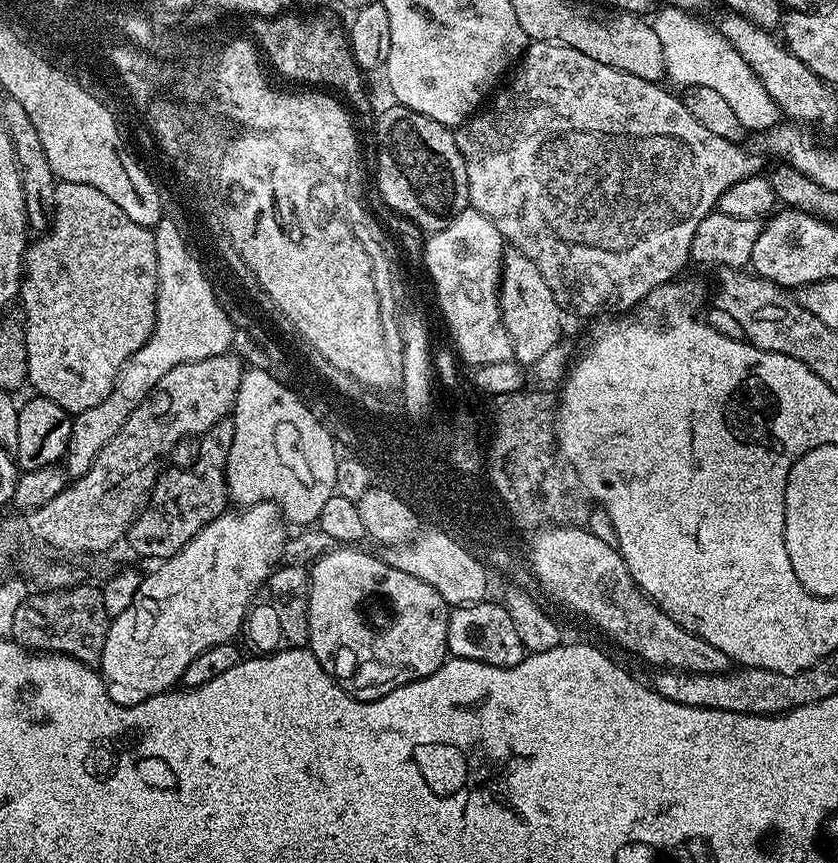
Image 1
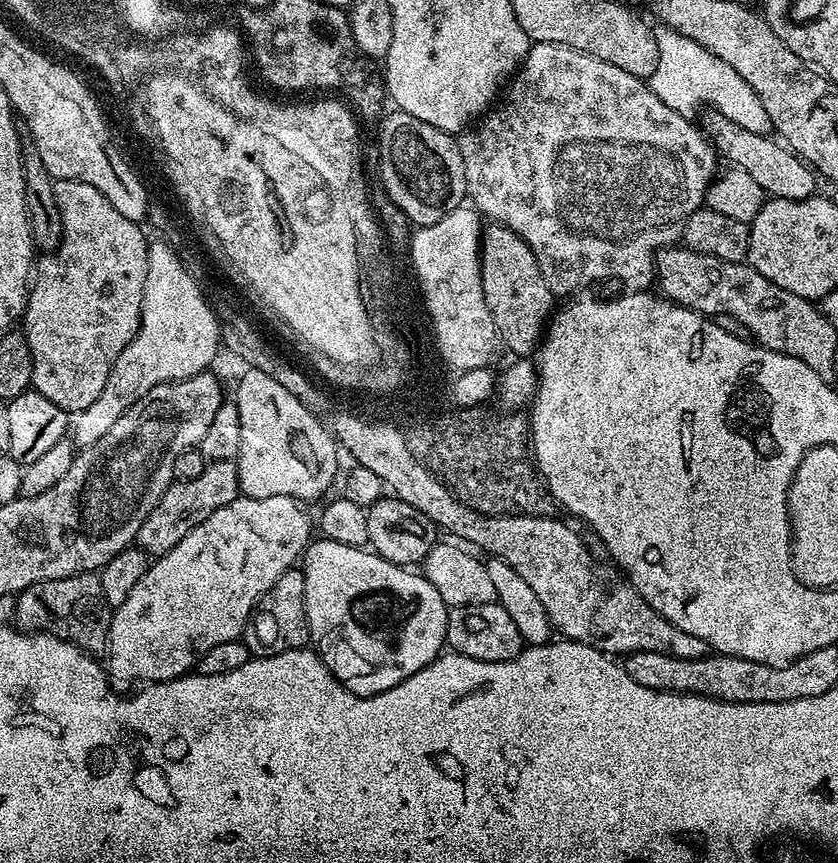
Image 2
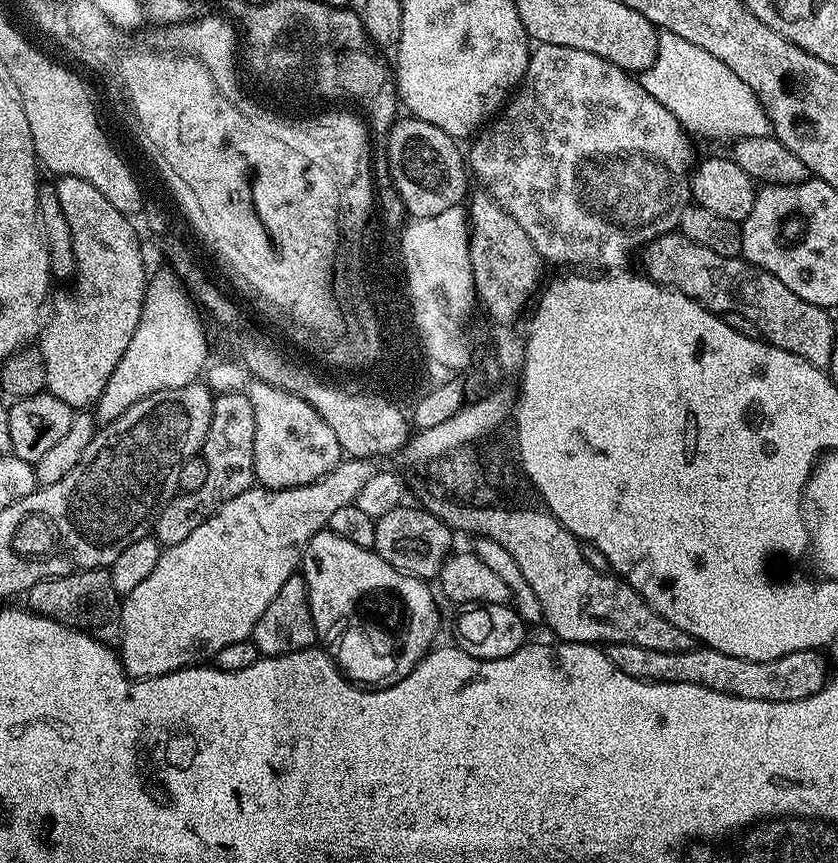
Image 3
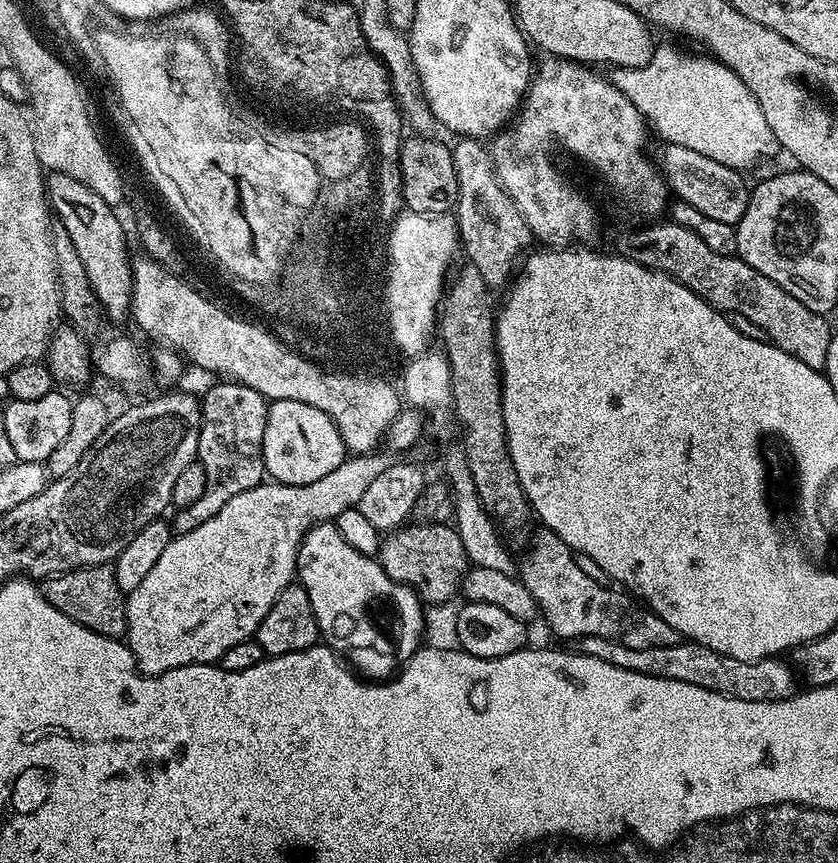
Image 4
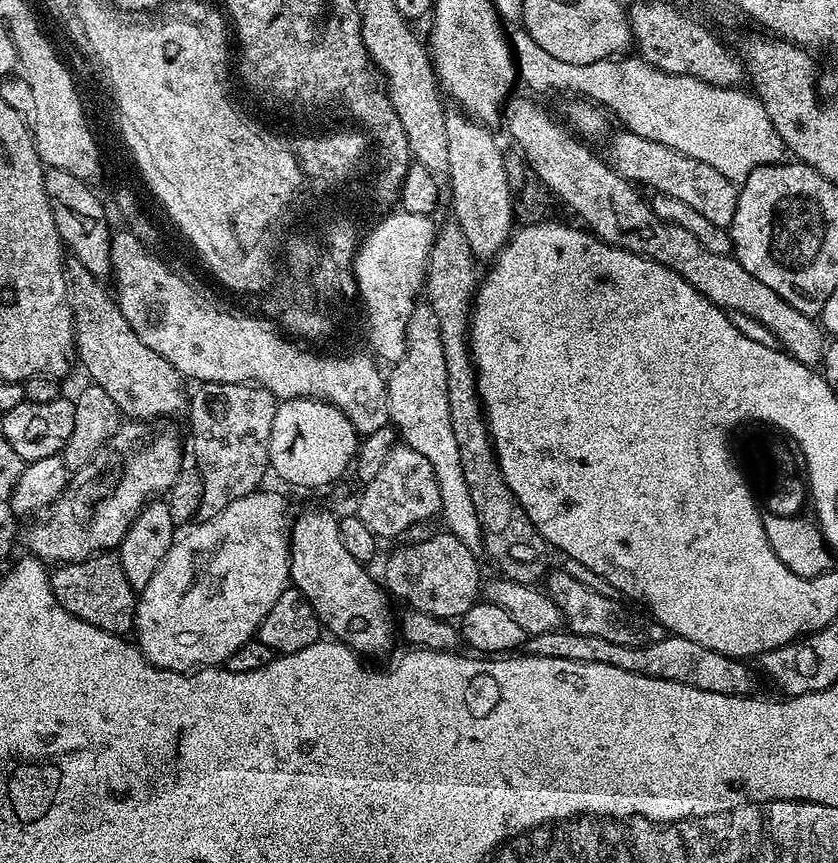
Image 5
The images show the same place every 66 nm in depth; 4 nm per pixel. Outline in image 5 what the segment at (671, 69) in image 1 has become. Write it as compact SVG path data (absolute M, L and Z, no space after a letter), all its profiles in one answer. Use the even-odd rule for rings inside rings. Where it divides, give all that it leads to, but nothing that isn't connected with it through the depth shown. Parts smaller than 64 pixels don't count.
M523 30L511 33L510 43L516 58L519 79L525 80L533 88L533 93L544 92L547 88L553 88L556 92L576 92L572 94L587 98L591 103L607 110L615 119L617 116L627 131L642 138L662 142L690 158L698 158L698 162L714 166L714 170L718 170L718 174L726 174L726 178L743 182L752 171L761 168L763 164L779 164L785 159L786 149L782 138L778 130L774 130L774 122L770 122L766 110L751 91L739 92L741 89L736 86L723 88L717 84L702 82L696 76L663 72L639 58L613 58L590 62L586 66L558 62L558 58L550 58L550 54L546 54L546 50L542 50L542 46L538 46L538 42L534 42L534 38L530 38L530 34Z

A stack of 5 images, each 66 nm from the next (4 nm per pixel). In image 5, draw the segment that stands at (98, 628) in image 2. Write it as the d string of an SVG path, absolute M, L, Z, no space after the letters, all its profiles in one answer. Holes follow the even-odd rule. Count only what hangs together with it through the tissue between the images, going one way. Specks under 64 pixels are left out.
M115 551L101 552L89 560L79 560L73 564L61 563L50 572L54 598L74 618L90 622L113 634L128 634L133 631L136 622L136 602L138 594L126 582L122 574L122 562Z

